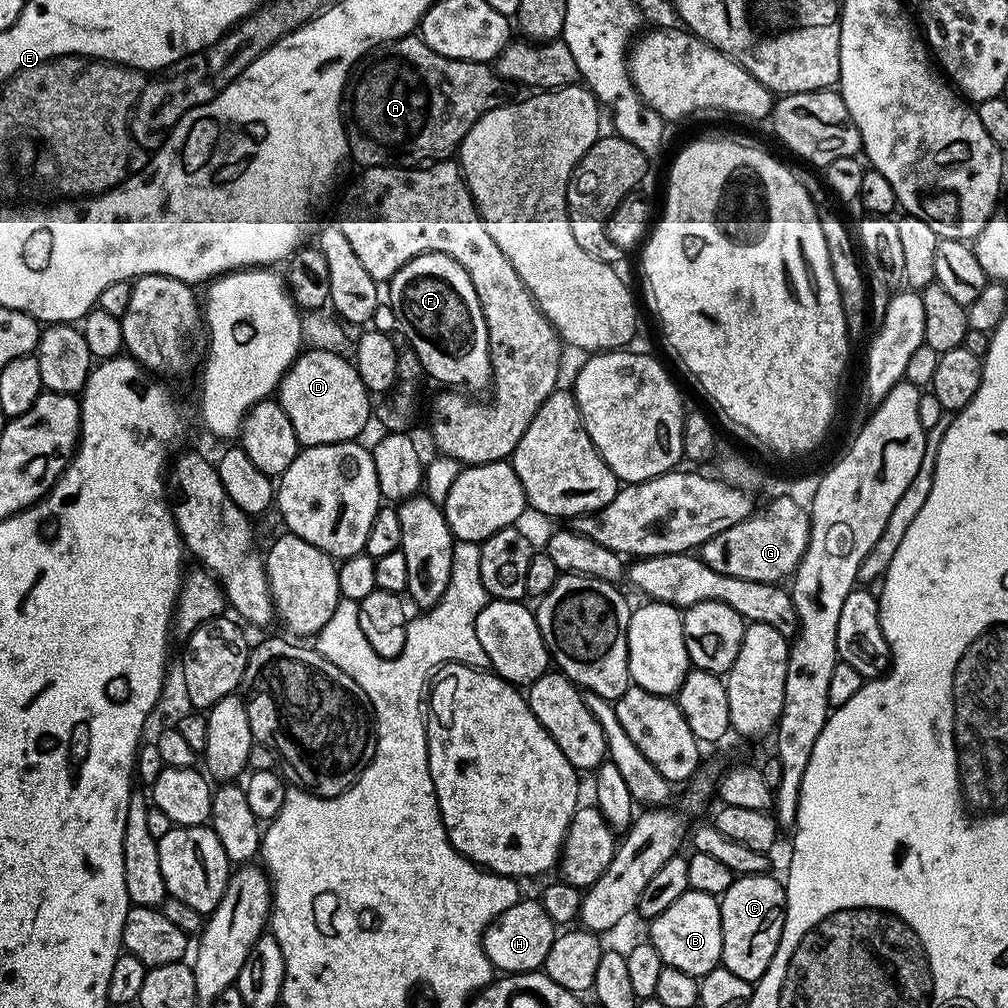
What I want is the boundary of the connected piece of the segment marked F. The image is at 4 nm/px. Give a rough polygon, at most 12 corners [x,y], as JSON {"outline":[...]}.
{"outline":[[437,252],[387,281],[399,331],[448,390],[492,383],[470,274]]}

